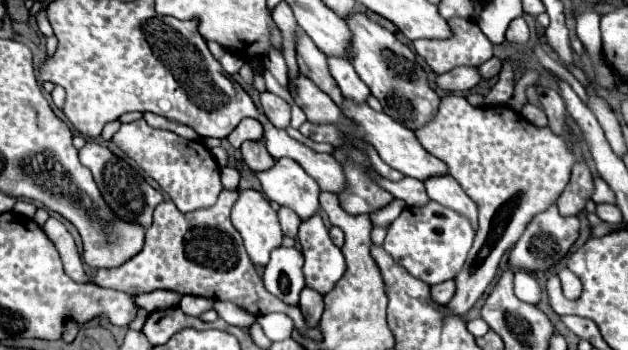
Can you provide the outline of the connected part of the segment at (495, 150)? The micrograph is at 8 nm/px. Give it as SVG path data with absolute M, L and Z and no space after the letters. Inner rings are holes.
M446 93L442 97L442 103L438 107L436 117L420 127L416 131L418 141L426 151L430 151L434 157L442 159L448 165L448 173L460 183L460 187L466 191L466 195L478 205L478 231L474 237L474 245L468 253L468 259L462 267L462 271L456 275L456 295L448 303L450 311L456 315L466 315L470 307L482 297L482 293L488 289L488 285L494 281L498 263L502 255L514 247L514 243L522 237L522 231L528 227L530 219L534 215L546 211L546 207L556 205L560 193L566 189L566 183L572 175L574 163L584 163L580 139L574 135L574 131L566 125L564 135L554 135L550 127L534 127L530 121L522 119L518 111L514 111L510 105L494 105L494 107L472 107L462 95Z

